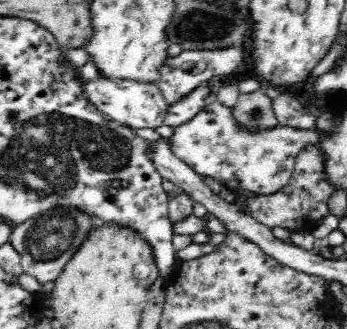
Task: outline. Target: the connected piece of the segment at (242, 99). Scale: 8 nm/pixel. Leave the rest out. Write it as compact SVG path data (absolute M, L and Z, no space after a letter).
M261 91L240 94L238 102L231 106L231 112L233 118L249 132L269 130L280 125L271 98Z

